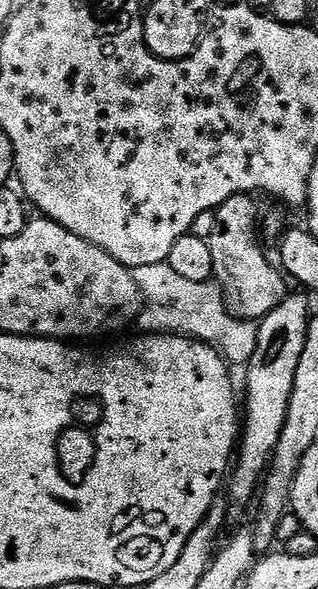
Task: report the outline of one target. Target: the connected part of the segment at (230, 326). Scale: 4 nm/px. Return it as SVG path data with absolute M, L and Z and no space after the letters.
M164 261L151 263L147 267L135 267L131 272L141 292L143 308L139 318L139 325L145 328L142 330L146 334L172 333L178 337L191 337L193 340L201 341L205 345L212 345L230 366L248 366L250 359L255 355L258 326L252 320L240 319L228 308L220 284L218 286L213 285L212 280L191 283L191 279L183 279L183 275L177 274Z

